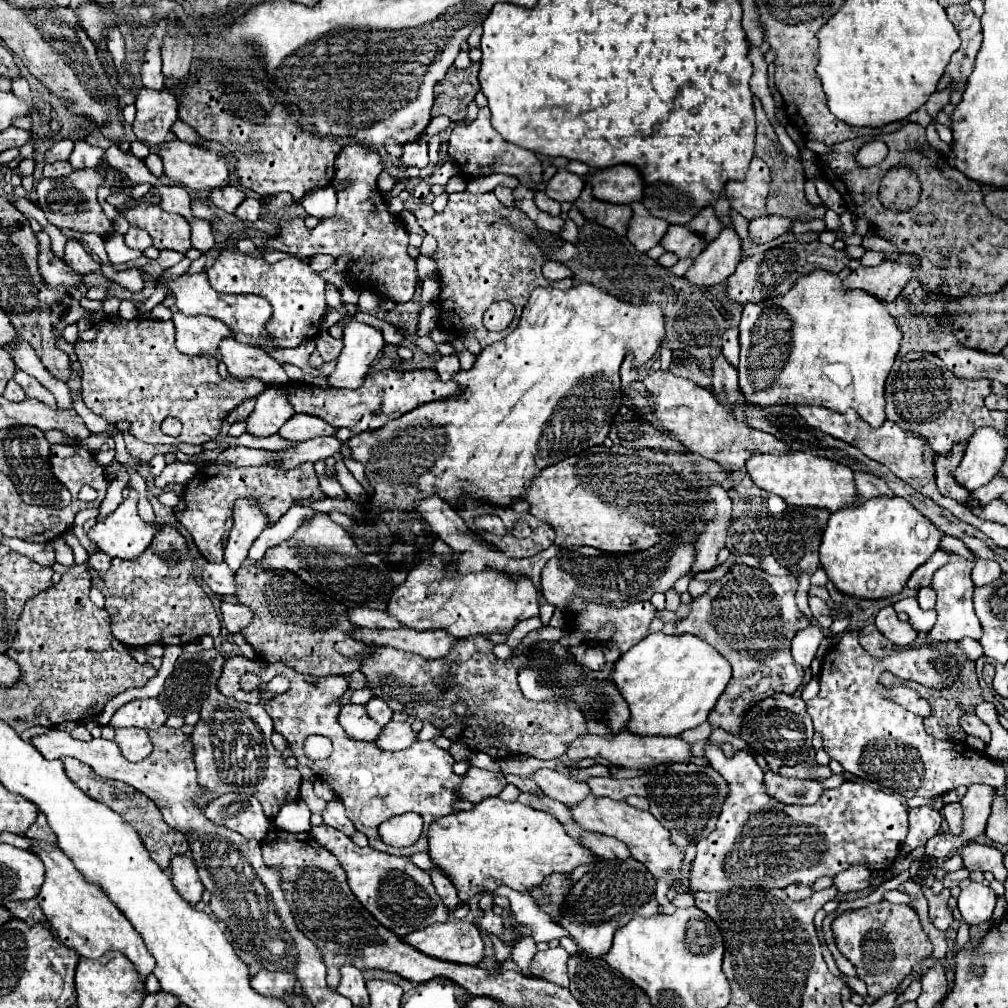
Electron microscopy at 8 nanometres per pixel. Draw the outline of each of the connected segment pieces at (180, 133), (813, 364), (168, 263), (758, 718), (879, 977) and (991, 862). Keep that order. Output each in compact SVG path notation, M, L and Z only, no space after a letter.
M177 121L175 125L173 125L173 133L177 135L177 139L181 139L181 141L189 141L189 143L201 143L199 141L199 135L187 125L187 123L183 123L183 121Z
M813 271L813 275L803 275L791 289L789 293L781 295L779 299L765 299L765 303L747 303L743 307L743 315L741 315L741 325L739 325L739 343L741 343L741 361L739 361L739 389L743 391L745 399L753 405L793 405L793 403L801 403L801 405L821 405L833 411L857 411L861 419L865 419L871 427L879 427L885 421L885 399L883 399L883 387L885 387L885 379L893 367L893 361L899 353L901 347L901 339L903 333L895 321L895 317L891 317L887 303L883 299L877 299L875 295L869 295L867 291L845 291L843 289L843 281L839 275L833 275L829 271Z
M161 251L159 257L157 257L157 261L159 261L161 267L173 267L173 265L177 265L181 259L183 259L183 255L181 255L179 251Z
M775 693L757 701L743 715L743 725L739 729L739 737L753 749L755 755L763 755L773 773L781 765L795 765L805 759L811 751L813 725L805 711L805 701L801 697L793 697L787 693Z
M887 899L865 909L853 909L837 915L831 929L839 951L853 963L871 997L883 997L885 993L895 991L911 973L913 965L921 957L929 957L933 953L933 945L923 933L915 909L909 905L889 903Z
M969 843L961 849L961 857L965 861L967 871L983 871L983 873L989 871L1001 883L1007 879L1007 869L1003 865L1003 853L995 847Z

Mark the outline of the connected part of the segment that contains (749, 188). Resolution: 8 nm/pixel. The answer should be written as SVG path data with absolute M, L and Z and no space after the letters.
M753 157L747 177L743 181L729 181L725 185L725 195L731 207L743 217L747 219L763 217L767 215L765 199L769 193L769 183L771 183L771 175L767 163L759 157Z

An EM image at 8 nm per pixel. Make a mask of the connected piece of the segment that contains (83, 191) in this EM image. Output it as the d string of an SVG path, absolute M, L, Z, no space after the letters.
M95 169L73 171L71 175L61 177L61 179L43 177L35 185L35 191L39 197L37 203L43 209L49 223L53 223L61 229L73 229L73 231L81 231L81 233L95 231L101 237L109 237L113 233L113 223L105 217L105 213L97 201L97 189L101 183L103 183L103 177Z

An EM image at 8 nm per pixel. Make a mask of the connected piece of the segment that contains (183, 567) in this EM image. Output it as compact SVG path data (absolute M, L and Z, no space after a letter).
M161 527L161 535L153 539L149 551L137 559L111 559L111 567L107 571L89 569L91 583L105 595L107 611L111 615L111 631L117 641L127 647L145 647L145 645L185 645L195 641L201 635L219 635L219 619L209 595L195 581L195 567L189 551L185 551L185 543L181 539L173 539L171 527Z

